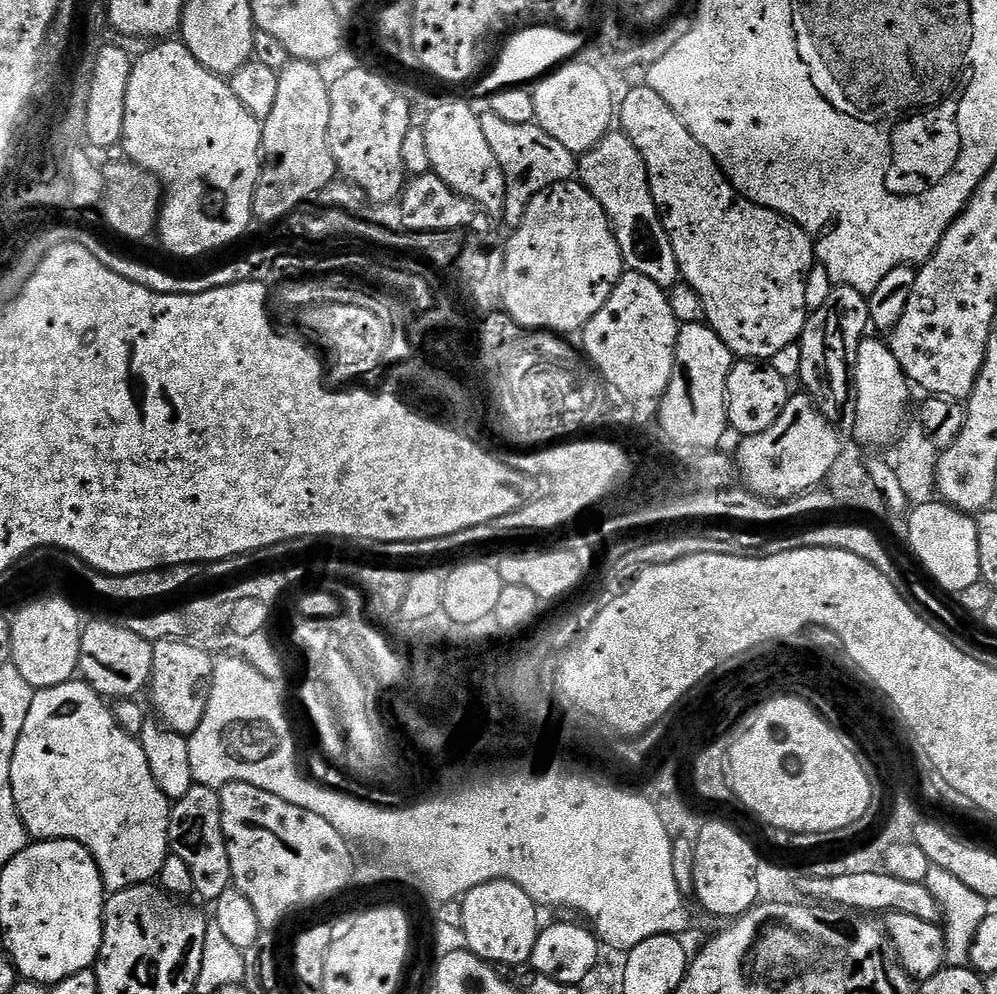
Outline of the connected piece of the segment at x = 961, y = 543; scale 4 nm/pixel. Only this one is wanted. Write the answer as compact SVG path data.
M945 502L920 504L906 517L908 544L928 576L944 592L958 594L981 580L978 566L978 526L967 512L960 512Z

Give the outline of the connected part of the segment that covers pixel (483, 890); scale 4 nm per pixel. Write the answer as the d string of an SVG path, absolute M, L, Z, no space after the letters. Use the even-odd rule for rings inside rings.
M490 880L471 888L460 900L462 922L460 928L464 932L467 951L478 958L488 961L493 966L512 964L524 966L531 961L534 954L534 942L538 942L538 934L542 921L538 913L538 905L518 886L509 880Z

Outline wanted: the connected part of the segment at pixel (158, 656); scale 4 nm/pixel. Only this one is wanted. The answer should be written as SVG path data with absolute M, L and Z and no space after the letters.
M158 640L153 643L150 681L152 704L156 707L157 714L165 720L163 723L173 733L190 734L198 726L198 722L202 722L202 714L208 704L213 663L209 652L181 640Z

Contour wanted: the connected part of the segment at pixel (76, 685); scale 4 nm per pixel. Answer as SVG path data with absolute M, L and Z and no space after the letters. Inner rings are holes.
M73 678L65 684L59 684L53 688L41 688L35 693L30 702L30 714L26 714L26 726L22 726L22 734L18 738L18 746L14 746L14 758L10 766L10 778L14 790L14 802L24 823L24 829L28 831L33 841L42 840L73 840L78 842L94 858L94 862L100 868L100 877L104 880L104 887L109 893L120 892L132 884L142 884L155 881L164 859L169 859L168 851L168 814L170 801L164 792L154 782L154 774L150 774L150 766L146 762L146 754L142 750L139 739L133 738L129 733L120 728L109 705L89 686L83 679Z

